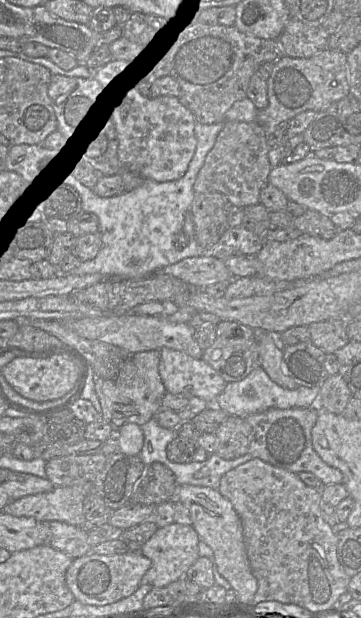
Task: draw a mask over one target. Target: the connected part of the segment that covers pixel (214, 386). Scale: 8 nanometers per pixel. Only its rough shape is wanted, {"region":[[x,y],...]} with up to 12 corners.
{"region":[[160,349],[166,392],[209,404],[226,386],[202,358]]}

